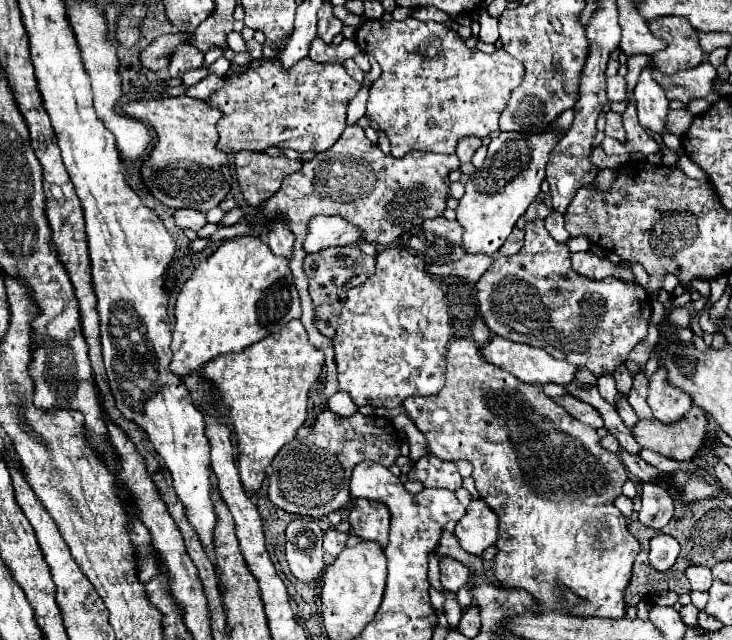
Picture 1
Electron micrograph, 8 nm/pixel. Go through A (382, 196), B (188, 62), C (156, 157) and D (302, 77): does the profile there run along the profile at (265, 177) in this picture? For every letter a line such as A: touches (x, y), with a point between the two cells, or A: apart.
A: touches (281, 184)
B: apart
C: touches (233, 174)
D: touches (249, 151)

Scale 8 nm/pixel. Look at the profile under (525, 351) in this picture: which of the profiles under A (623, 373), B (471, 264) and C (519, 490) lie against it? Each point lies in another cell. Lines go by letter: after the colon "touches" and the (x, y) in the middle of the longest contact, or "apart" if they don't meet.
A: apart
B: apart
C: touches (505, 370)

